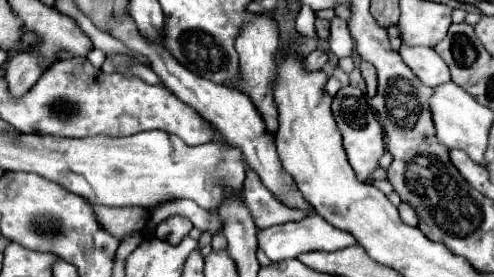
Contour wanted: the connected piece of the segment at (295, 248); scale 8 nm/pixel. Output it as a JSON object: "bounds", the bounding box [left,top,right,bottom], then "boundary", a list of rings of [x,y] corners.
{"bounds":[258,215,358,261],"boundary":[[[310,215],[302,221],[290,221],[290,223],[282,223],[282,225],[274,225],[274,227],[258,231],[258,245],[270,261],[294,259],[300,253],[310,253],[310,251],[336,251],[336,249],[344,249],[344,247],[350,247],[356,243],[358,241],[352,233],[332,227],[320,215]]]}

